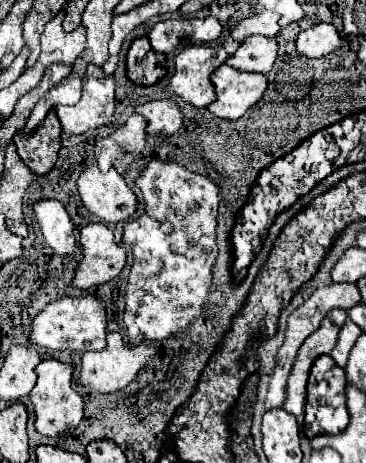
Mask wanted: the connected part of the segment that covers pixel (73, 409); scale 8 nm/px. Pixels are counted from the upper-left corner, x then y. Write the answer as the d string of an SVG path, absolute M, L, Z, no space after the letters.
M46 359L36 365L38 381L34 389L30 391L30 399L34 403L36 411L36 431L48 437L58 437L68 429L78 427L82 419L82 409L84 409L84 399L80 397L78 391L72 389L72 363L62 363L58 359Z

